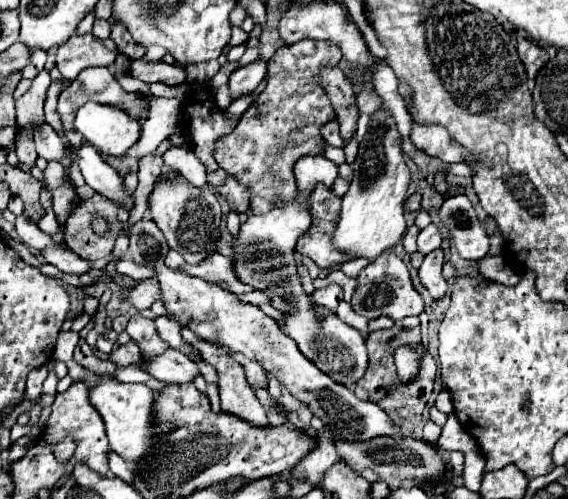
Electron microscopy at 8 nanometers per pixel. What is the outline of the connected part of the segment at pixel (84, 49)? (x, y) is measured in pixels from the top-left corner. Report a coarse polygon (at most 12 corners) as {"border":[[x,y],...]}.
{"border":[[92,33],[56,51],[56,67],[74,81],[86,67],[112,65],[118,49]]}

